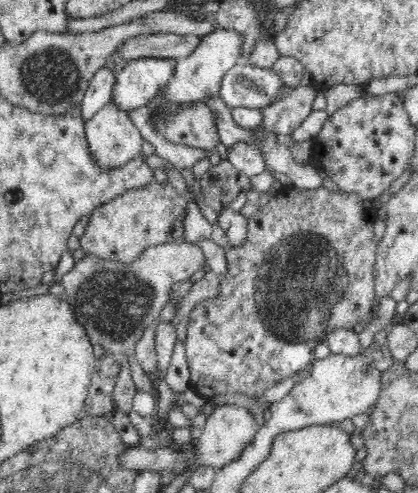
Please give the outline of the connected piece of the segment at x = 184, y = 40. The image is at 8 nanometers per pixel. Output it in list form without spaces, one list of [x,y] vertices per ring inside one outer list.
[[[147,34],[127,39],[113,53],[117,65],[142,58],[175,59],[188,57],[202,43],[197,35]]]

